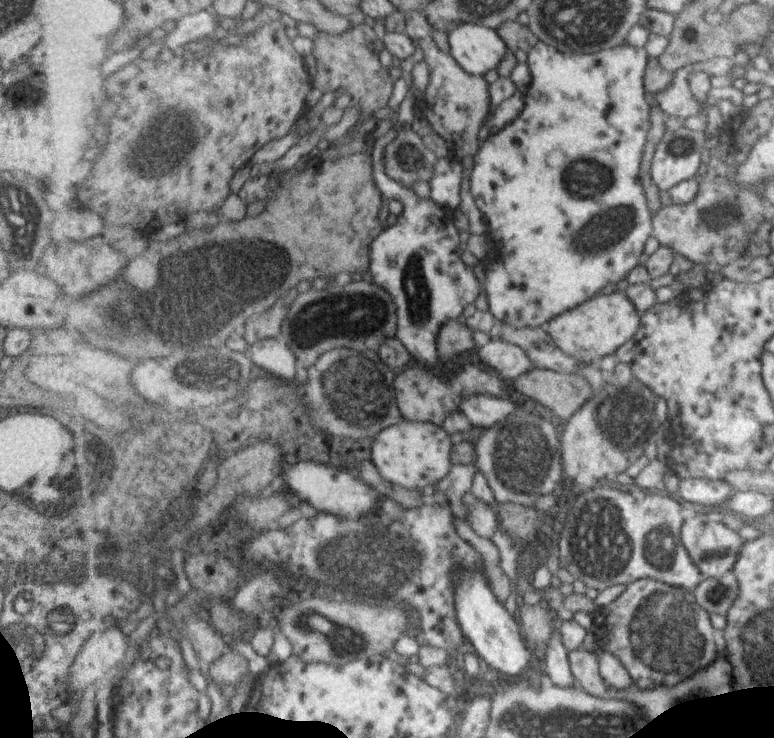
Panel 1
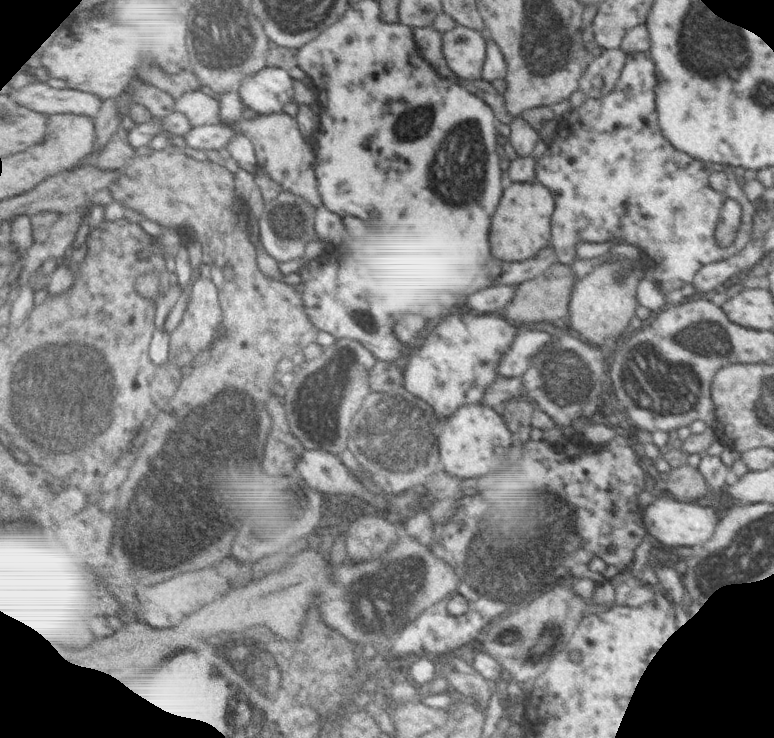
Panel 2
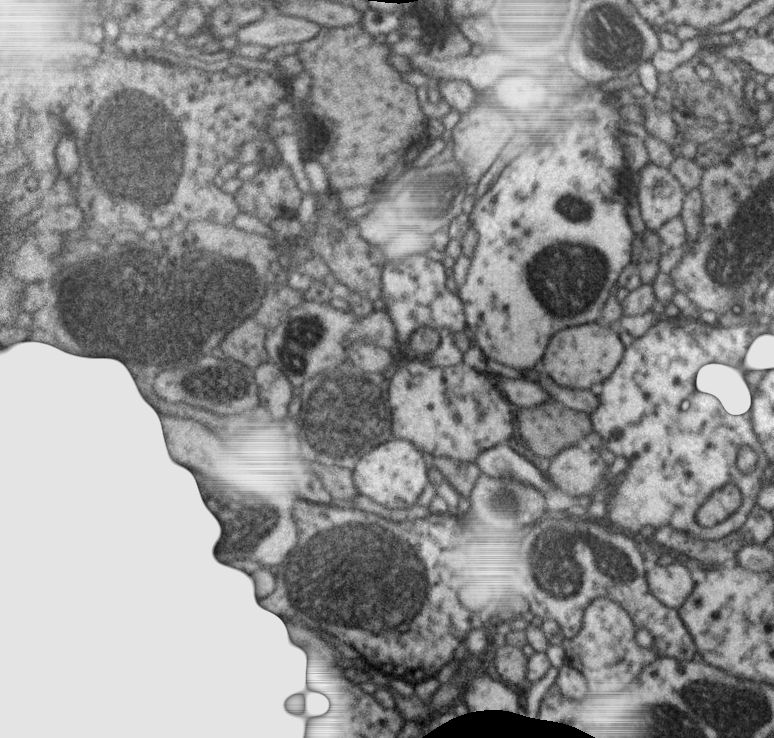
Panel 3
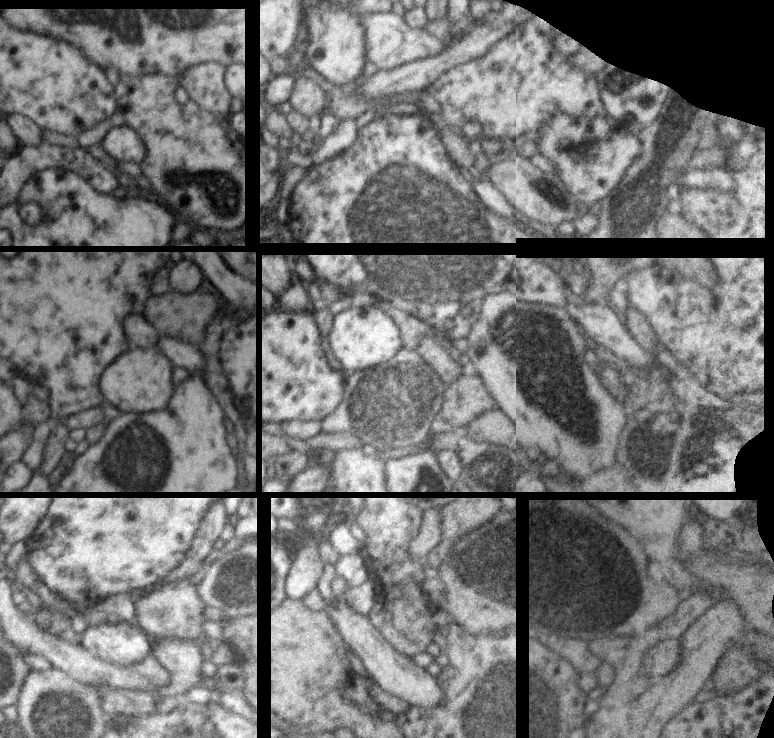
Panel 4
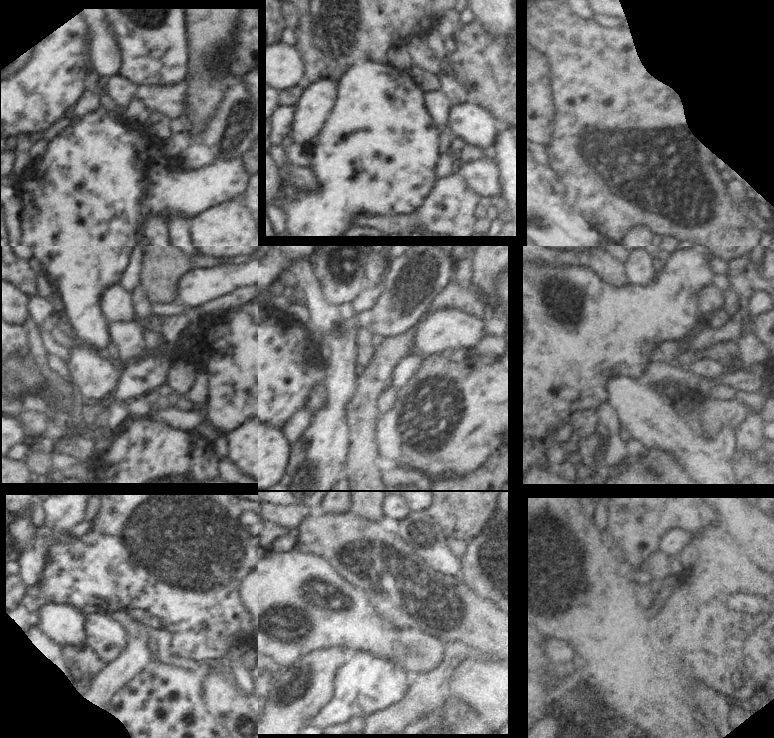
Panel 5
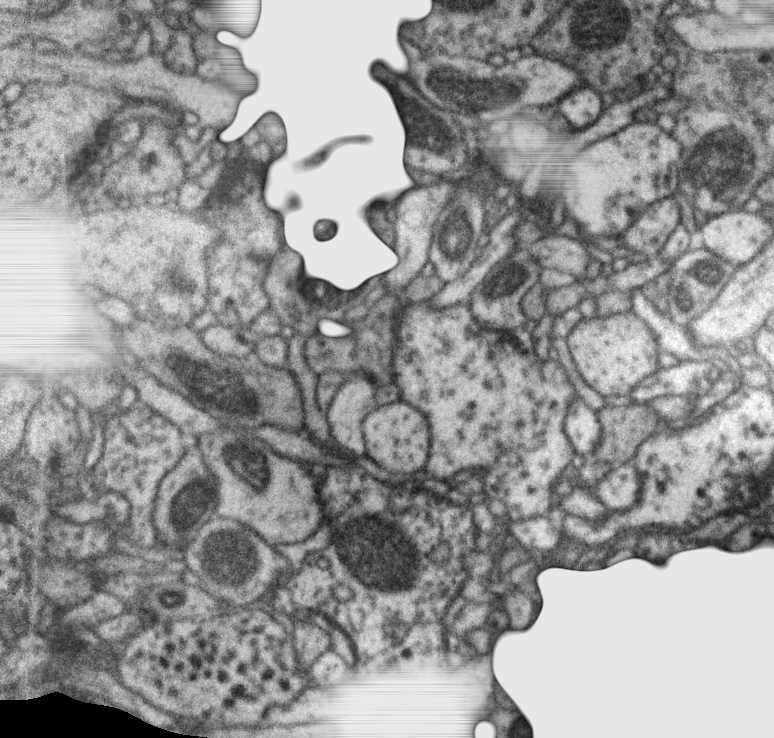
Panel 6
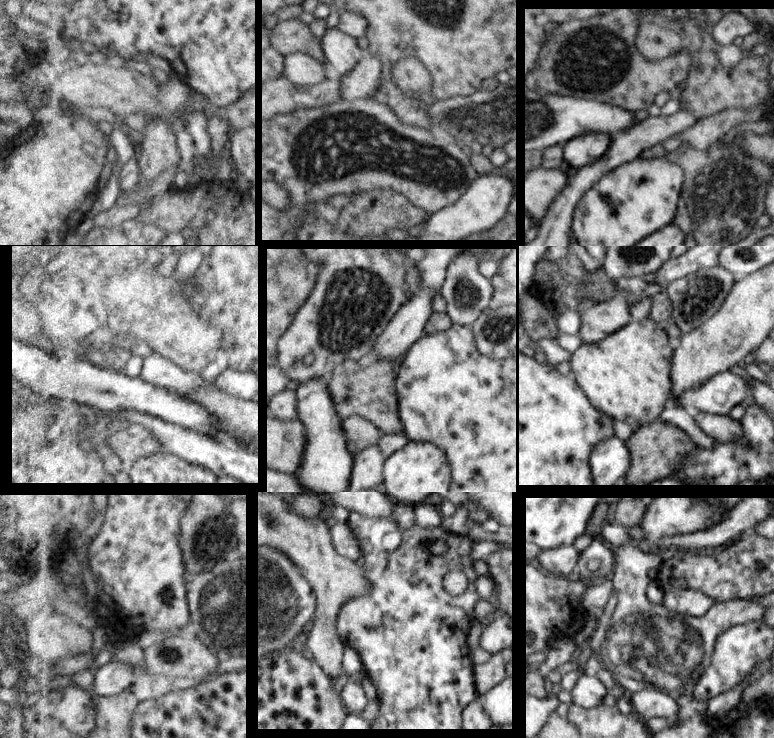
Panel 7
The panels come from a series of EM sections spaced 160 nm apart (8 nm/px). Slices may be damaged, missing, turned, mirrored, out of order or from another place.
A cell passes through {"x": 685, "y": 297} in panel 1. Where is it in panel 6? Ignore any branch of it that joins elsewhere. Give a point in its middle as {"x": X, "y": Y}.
{"x": 727, "y": 463}

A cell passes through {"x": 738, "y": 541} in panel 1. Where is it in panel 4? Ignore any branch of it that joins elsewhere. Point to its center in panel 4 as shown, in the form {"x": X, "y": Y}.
{"x": 121, "y": 142}

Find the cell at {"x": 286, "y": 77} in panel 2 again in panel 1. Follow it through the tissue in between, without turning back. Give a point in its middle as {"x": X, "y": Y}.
{"x": 482, "y": 49}

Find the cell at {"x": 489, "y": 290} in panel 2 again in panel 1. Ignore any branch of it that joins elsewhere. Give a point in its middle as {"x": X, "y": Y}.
{"x": 509, "y": 359}

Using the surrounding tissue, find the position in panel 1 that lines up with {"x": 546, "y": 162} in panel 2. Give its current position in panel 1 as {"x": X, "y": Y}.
{"x": 660, "y": 298}

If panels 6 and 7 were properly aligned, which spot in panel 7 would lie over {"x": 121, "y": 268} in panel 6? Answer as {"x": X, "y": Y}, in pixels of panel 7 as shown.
{"x": 133, "y": 318}

